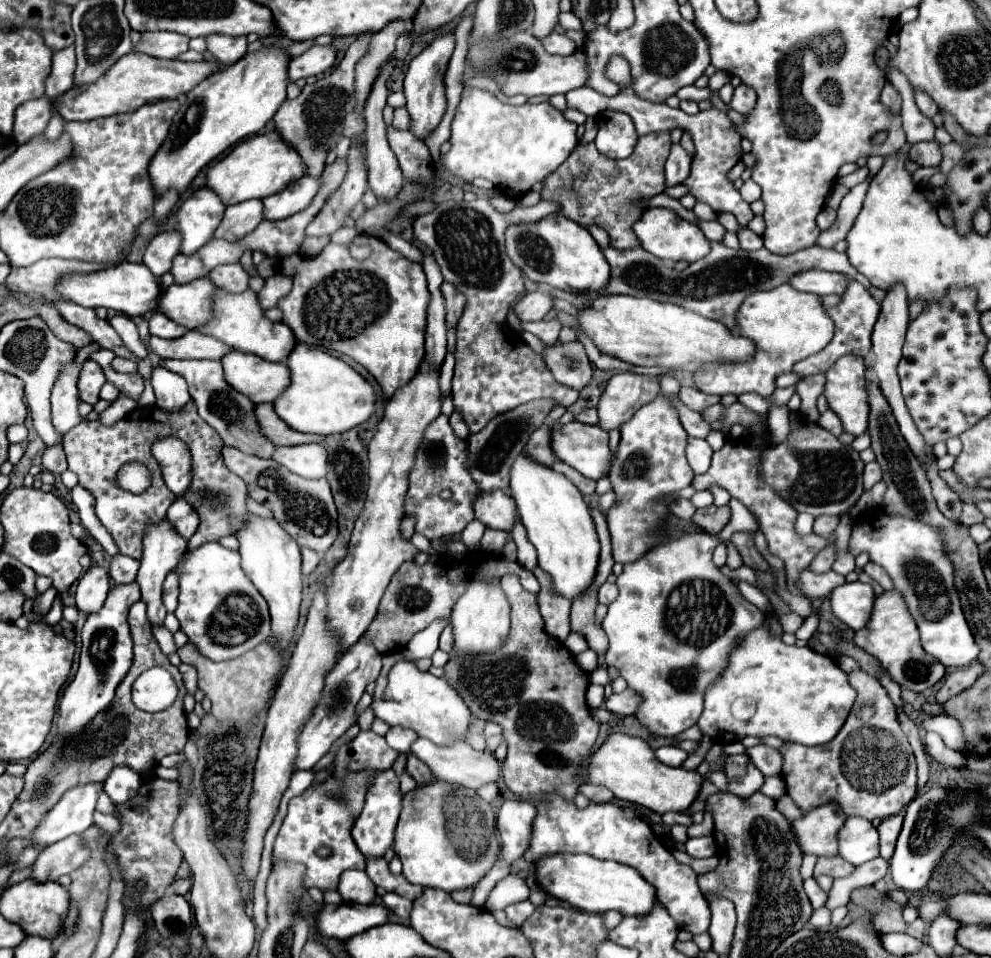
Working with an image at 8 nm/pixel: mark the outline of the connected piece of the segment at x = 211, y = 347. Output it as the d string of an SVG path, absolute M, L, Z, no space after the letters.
M190 330L180 338L162 340L158 336L150 338L150 348L160 358L190 358L190 360L222 360L232 348L226 348L224 342L214 336L200 334L198 330Z

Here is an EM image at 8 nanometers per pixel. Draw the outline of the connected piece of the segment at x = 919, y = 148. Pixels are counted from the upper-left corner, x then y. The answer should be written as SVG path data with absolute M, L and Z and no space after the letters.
M918 142L918 144L912 144L910 158L918 166L938 166L942 162L942 152L938 142Z

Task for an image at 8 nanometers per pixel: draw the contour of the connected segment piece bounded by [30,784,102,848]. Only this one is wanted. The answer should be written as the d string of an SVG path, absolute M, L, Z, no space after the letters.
M86 784L68 790L60 802L42 818L30 846L46 848L72 834L82 834L94 824L94 806L102 784Z

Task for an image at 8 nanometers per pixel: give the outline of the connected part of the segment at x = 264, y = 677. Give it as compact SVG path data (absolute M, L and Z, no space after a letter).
M190 642L184 648L180 648L178 654L182 662L198 668L198 688L202 688L204 694L212 700L212 714L218 720L230 722L234 726L250 724L250 718L256 716L258 710L266 706L282 668L280 654L268 642L262 642L254 650L248 650L246 654L242 654L240 658L226 660L226 662L212 662L204 658Z

